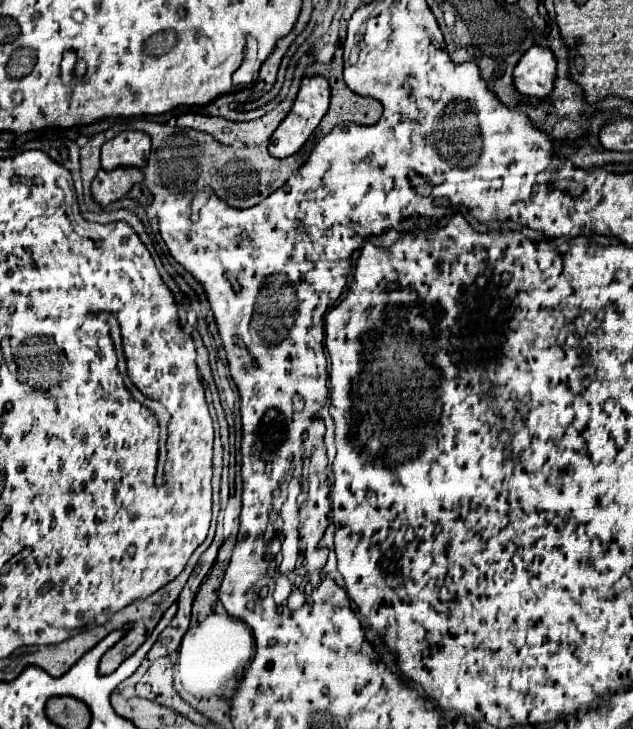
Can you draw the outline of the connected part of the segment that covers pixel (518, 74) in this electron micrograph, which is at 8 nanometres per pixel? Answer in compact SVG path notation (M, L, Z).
M535 45L515 65L513 85L519 93L541 99L541 95L547 95L547 91L553 87L555 67L557 63L553 53L547 47Z

